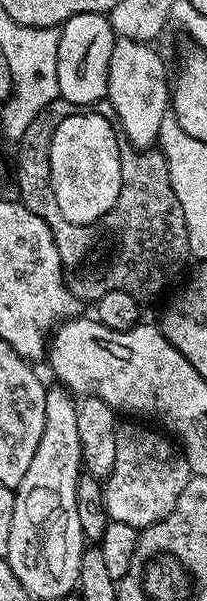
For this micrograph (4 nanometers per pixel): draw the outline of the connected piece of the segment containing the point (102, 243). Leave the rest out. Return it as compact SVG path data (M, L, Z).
M57 97L41 110L35 116L34 121L27 126L23 132L23 138L17 141L16 145L18 199L27 206L27 210L31 210L39 218L43 218L43 222L47 222L47 226L53 231L65 284L79 300L96 302L103 294L109 294L113 290L124 290L142 304L148 304L176 278L187 260L191 258L186 219L179 198L176 198L174 187L171 186L170 170L166 158L155 148L139 151L128 142L121 145L122 184L115 206L91 227L72 225L71 222L67 222L66 218L63 218L56 201L52 178L51 142L54 130L67 116L83 113L103 114L111 121L117 119L114 107L111 106L107 98L96 100L93 103L75 104Z

